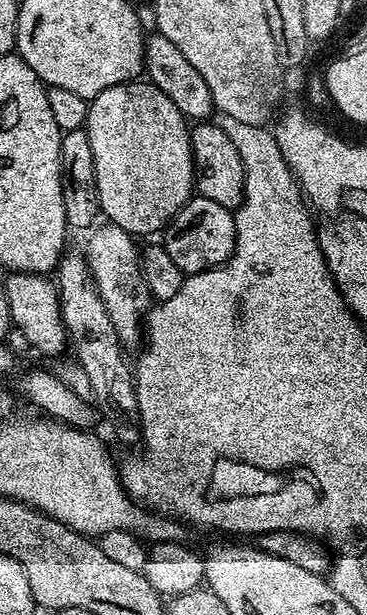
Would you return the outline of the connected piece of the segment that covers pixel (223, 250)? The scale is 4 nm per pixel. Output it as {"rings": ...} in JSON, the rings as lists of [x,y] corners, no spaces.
{"rings":[[[194,194],[185,202],[183,209],[179,209],[179,213],[169,220],[163,232],[163,246],[171,256],[171,261],[179,265],[185,276],[210,271],[212,267],[222,267],[233,256],[237,236],[233,217],[234,212],[230,208]]]}

